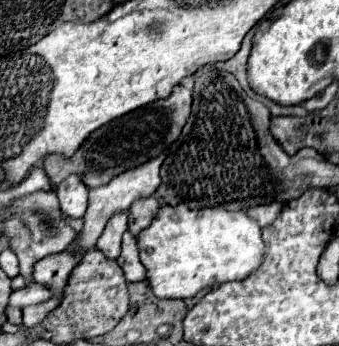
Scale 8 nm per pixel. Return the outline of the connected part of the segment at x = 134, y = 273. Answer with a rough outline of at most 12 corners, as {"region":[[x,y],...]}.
{"region":[[130,232],[122,238],[118,264],[128,282],[146,282],[138,242]]}

